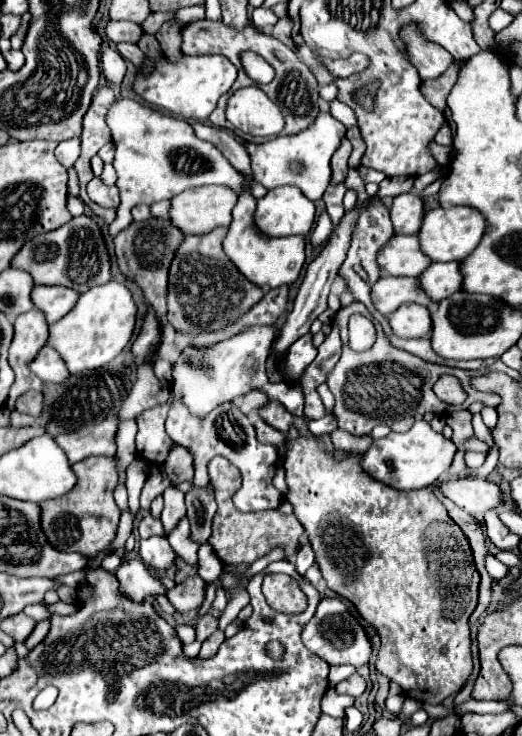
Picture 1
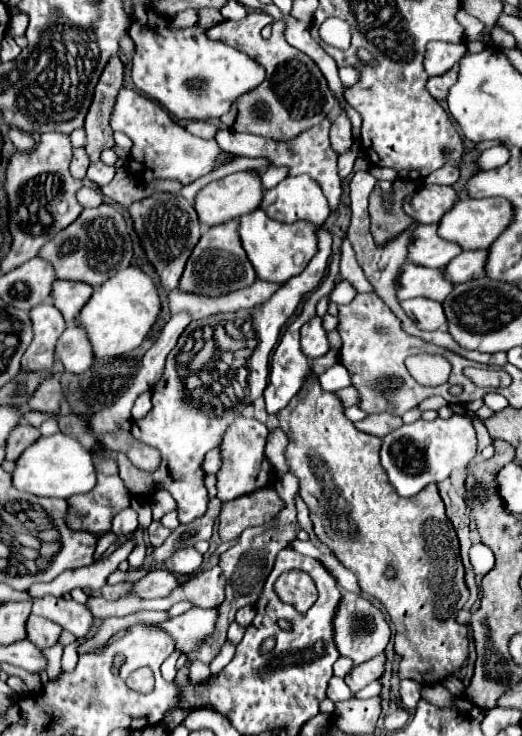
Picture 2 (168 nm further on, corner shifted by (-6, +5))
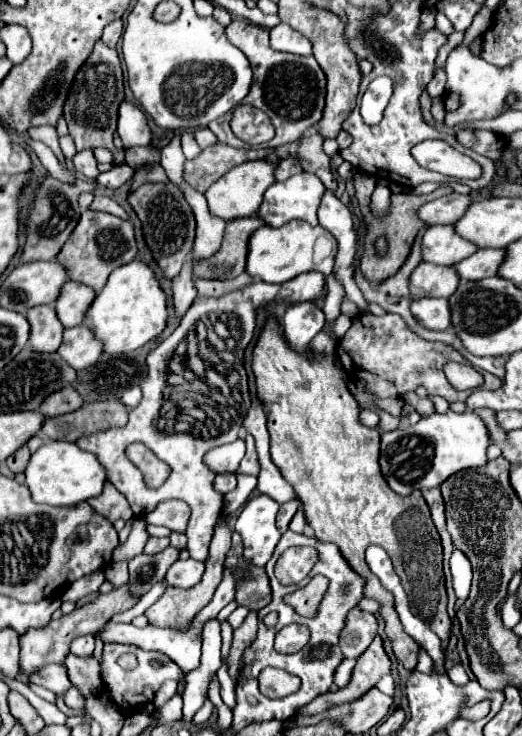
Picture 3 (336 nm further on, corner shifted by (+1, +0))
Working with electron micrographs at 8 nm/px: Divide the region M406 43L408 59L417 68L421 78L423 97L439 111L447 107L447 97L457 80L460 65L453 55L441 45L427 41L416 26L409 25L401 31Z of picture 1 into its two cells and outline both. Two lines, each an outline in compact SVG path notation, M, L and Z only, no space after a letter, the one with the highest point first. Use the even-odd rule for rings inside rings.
M409 25L401 31L401 37L406 43L408 59L417 68L418 77L422 81L435 79L448 70L453 55L441 45L427 41L416 26Z
M453 60L448 70L444 71L439 77L421 82L420 91L423 97L439 111L443 112L447 107L447 97L453 85L455 85L458 71L460 71L458 60Z

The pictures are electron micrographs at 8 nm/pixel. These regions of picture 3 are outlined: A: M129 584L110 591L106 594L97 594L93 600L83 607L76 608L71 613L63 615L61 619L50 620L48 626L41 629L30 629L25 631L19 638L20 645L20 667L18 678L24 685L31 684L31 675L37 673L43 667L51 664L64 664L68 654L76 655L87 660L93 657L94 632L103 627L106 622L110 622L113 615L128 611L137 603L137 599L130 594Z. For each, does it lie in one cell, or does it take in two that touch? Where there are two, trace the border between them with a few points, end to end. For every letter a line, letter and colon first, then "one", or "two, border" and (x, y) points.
A: two, border (92, 634), (82, 634), (75, 638), (70, 644), (70, 653)

